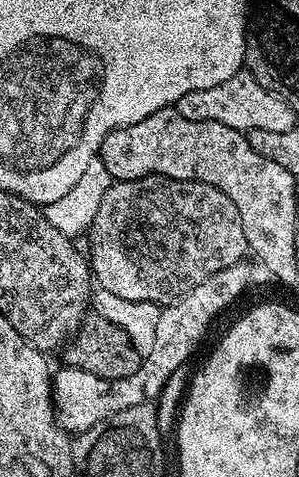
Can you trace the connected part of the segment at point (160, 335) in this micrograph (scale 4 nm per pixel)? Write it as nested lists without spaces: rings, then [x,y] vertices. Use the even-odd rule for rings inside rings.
[[[249,262],[232,264],[223,270],[211,274],[201,284],[178,296],[176,300],[164,305],[159,314],[159,324],[156,331],[155,348],[151,354],[142,359],[137,372],[129,377],[117,377],[110,380],[107,377],[96,376],[87,370],[72,366],[61,366],[55,372],[55,415],[58,424],[70,434],[80,434],[91,426],[111,418],[111,414],[119,414],[131,406],[148,404],[156,401],[160,392],[167,385],[171,374],[179,367],[190,363],[189,355],[201,344],[209,323],[224,310],[228,304],[233,304],[245,292],[245,287],[253,280],[253,268]]]

